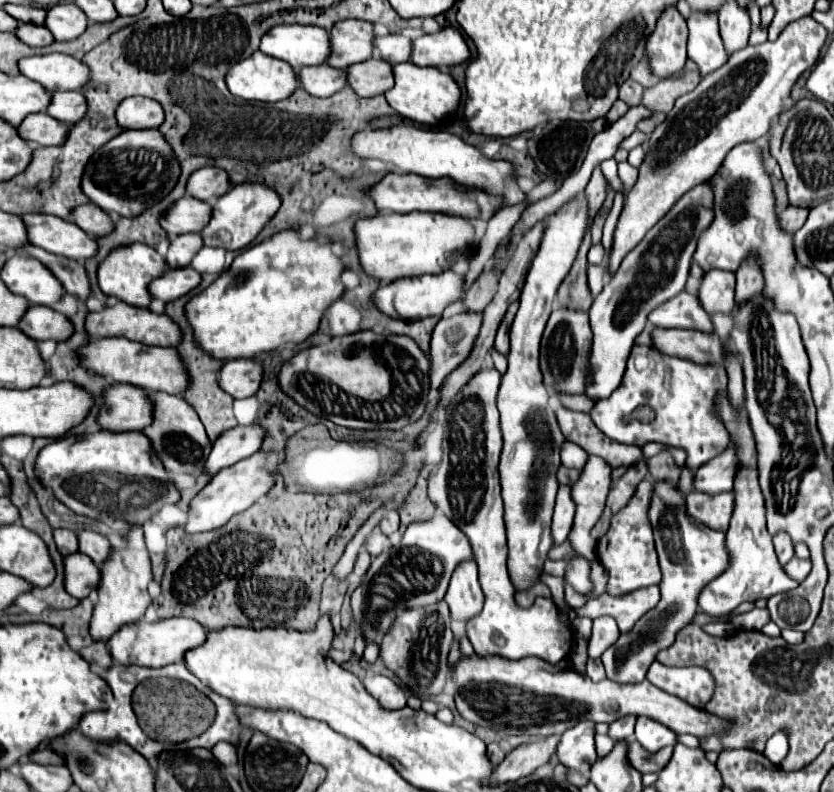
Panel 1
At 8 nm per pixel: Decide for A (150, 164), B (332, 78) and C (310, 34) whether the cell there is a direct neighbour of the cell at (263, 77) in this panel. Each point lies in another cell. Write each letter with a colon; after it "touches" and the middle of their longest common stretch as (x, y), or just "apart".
A: apart
B: touches (296, 78)
C: touches (277, 58)

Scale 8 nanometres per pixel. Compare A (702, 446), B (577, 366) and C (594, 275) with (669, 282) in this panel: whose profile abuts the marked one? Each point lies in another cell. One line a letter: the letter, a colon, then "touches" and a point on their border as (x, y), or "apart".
A: touches (622, 377)
B: touches (589, 352)
C: touches (602, 288)

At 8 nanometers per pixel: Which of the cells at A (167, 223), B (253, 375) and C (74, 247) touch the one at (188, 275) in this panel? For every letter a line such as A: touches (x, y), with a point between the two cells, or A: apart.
A: apart
B: apart
C: apart

